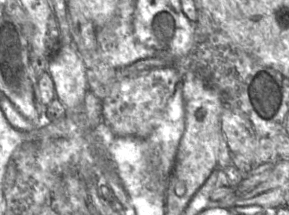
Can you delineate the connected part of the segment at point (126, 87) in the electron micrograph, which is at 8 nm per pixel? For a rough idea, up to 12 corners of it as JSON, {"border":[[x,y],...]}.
{"border":[[117,77],[101,100],[116,136],[147,138],[182,77]]}

